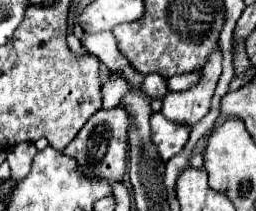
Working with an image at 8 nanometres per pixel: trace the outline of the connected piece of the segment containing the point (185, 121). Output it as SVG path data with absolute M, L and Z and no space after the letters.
M219 49L211 55L211 59L207 61L207 65L203 67L201 73L203 73L203 79L199 81L199 85L187 89L187 91L171 93L163 99L161 113L165 115L165 119L171 119L179 125L193 127L197 121L201 121L209 113L211 97L213 97L217 79L221 75Z

